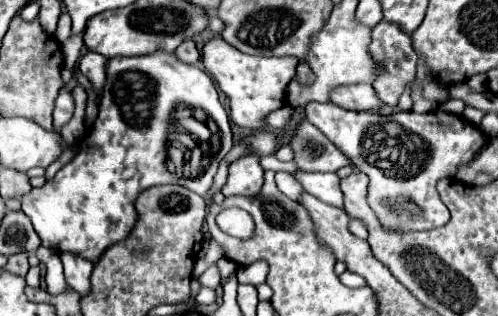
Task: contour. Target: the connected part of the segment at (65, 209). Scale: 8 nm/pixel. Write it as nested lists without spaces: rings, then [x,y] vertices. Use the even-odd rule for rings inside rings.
[[[154,51],[150,55],[140,55],[140,57],[114,57],[106,63],[106,83],[102,89],[98,119],[94,121],[90,131],[80,139],[74,159],[66,163],[54,175],[54,179],[48,179],[44,187],[32,189],[28,195],[22,197],[22,211],[30,217],[34,231],[38,233],[44,247],[62,253],[70,251],[96,263],[96,259],[104,253],[106,247],[110,247],[116,241],[122,241],[132,231],[136,223],[134,201],[140,191],[152,185],[180,183],[192,189],[194,193],[206,197],[206,193],[212,189],[218,163],[230,149],[232,149],[232,131],[230,131],[228,113],[218,101],[218,91],[206,71],[194,65],[186,65],[174,53],[166,53],[166,51]],[[179,103],[192,109],[206,111],[206,115],[218,125],[218,145],[216,149],[212,149],[212,157],[202,161],[198,175],[190,179],[178,177],[170,173],[166,167],[166,139],[170,131],[170,115]]]

